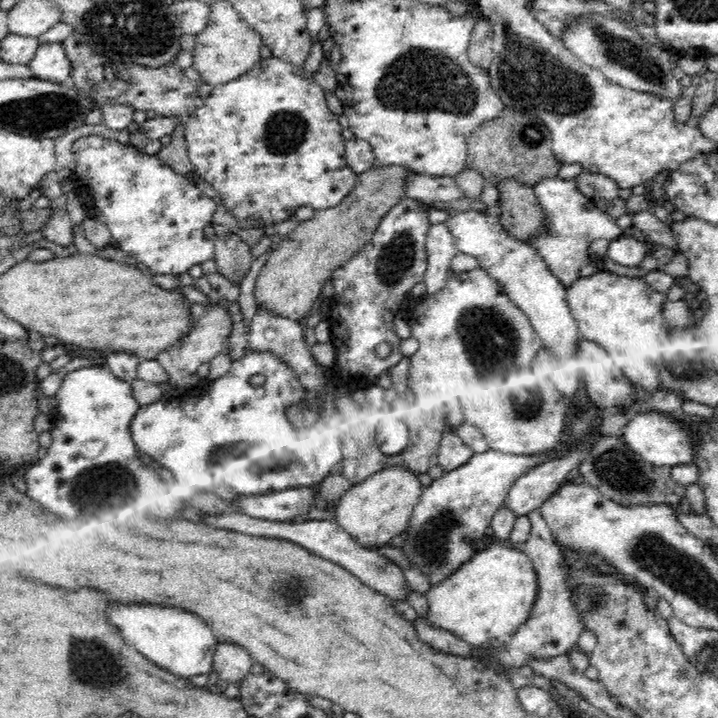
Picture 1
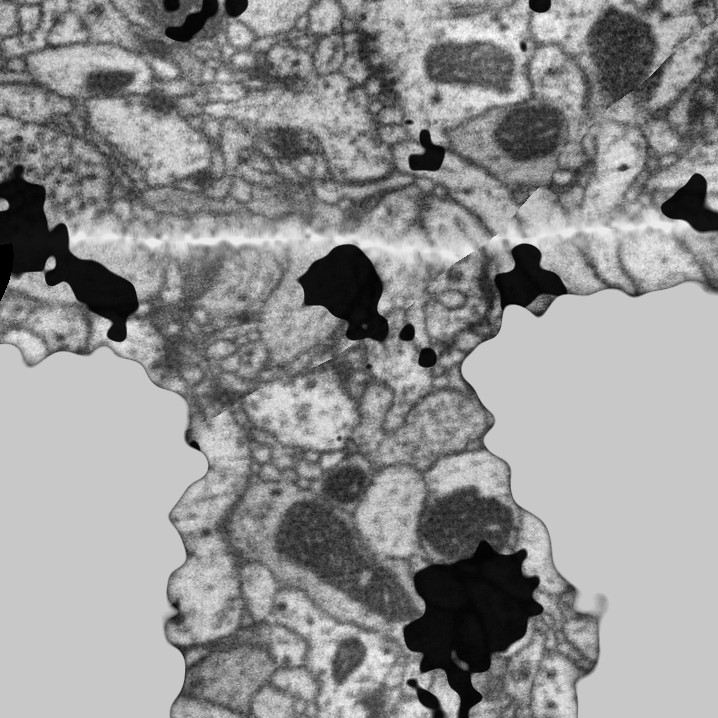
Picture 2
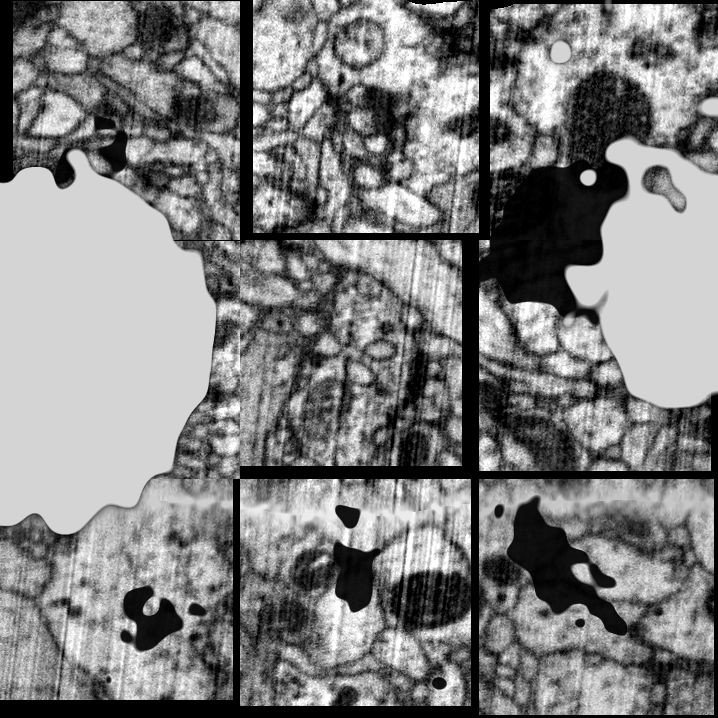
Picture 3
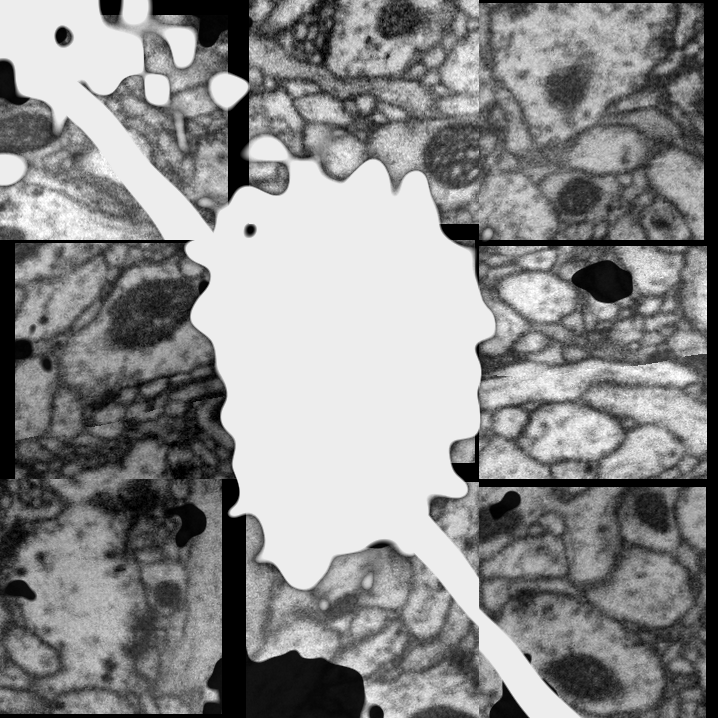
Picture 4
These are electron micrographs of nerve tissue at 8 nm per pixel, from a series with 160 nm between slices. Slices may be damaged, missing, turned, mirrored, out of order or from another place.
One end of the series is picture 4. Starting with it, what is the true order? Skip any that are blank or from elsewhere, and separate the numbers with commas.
4, 3, 2, 1

